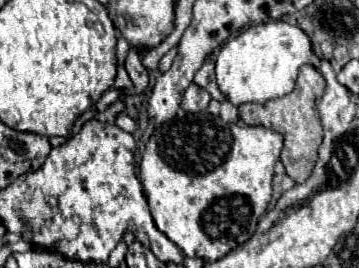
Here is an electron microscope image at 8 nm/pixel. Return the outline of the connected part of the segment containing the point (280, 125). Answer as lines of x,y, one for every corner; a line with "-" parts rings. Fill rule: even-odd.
311,64
301,66
295,90
283,98
269,100
265,104
241,104
238,107
239,118
249,126
263,126
269,130
275,130
285,136
285,146
281,152
281,162
285,166
285,172
289,178
293,178
297,184
305,182
317,162
317,148
323,138
321,120
317,116
317,102
325,92
325,80
319,70
315,70

